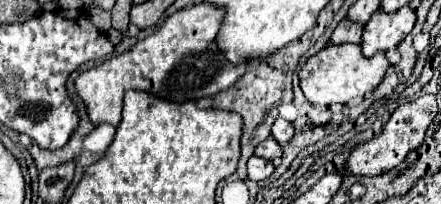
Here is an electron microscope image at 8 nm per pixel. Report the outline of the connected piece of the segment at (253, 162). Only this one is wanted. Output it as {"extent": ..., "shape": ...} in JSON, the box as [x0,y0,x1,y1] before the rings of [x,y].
{"extent":[247,156,275,180],"shape":[[[251,156],[249,162],[247,162],[247,172],[249,172],[249,178],[251,180],[267,180],[271,174],[273,174],[275,166],[271,160],[265,160],[265,158],[257,158],[257,156]]]}

